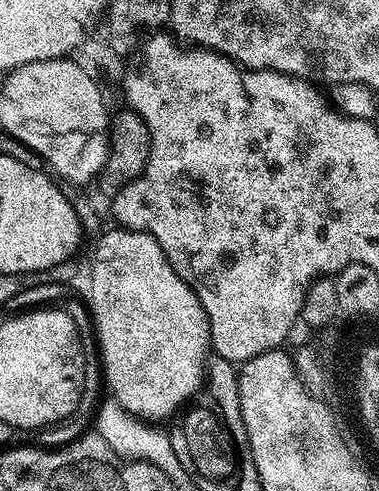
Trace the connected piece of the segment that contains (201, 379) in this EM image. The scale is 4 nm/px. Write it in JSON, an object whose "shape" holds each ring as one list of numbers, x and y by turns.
{"shape":[[116,230,117,231,107,232,106,235,98,241,97,248,93,251,93,268,89,271,89,311,93,314,93,323,97,326,97,339,101,342,99,363,103,368,103,379,106,384,109,382,108,394,116,399,119,405,123,405,123,409,127,409,130,414,136,416,137,419,142,421,165,419,168,415,175,414,177,410,180,412,182,408,190,402,188,399,191,398,193,394,194,398,194,396,202,390,203,384,206,382,207,360,211,355,207,313,203,309,199,297,195,297,195,293,183,281,183,277,179,277,175,273,175,269,171,269,171,265,163,253,163,249,159,249,159,241,155,241,155,237,151,237,142,231]]}

